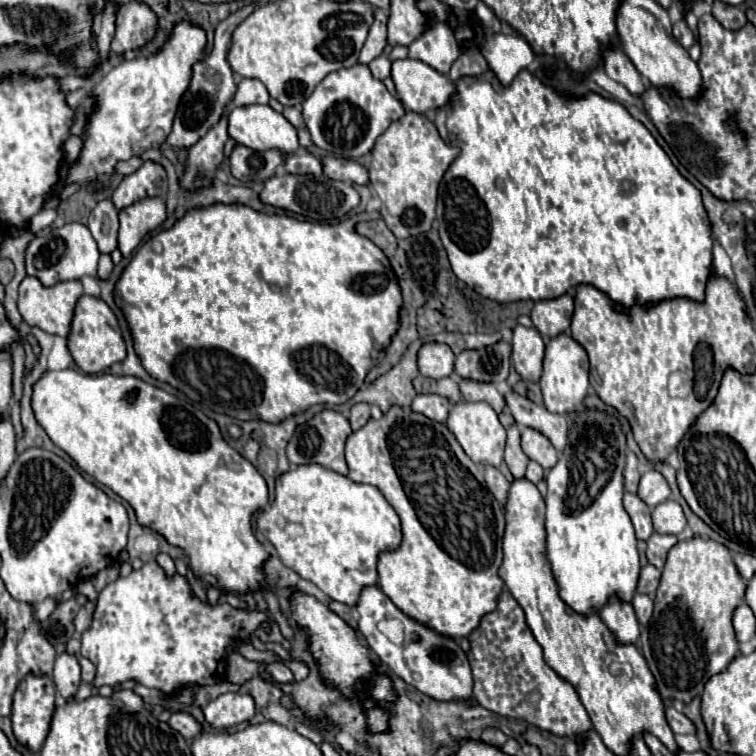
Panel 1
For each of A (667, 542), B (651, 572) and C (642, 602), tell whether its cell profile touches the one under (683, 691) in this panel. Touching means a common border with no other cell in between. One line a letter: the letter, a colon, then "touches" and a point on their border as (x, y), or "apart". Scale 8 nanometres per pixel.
A: touches (667, 554)
B: touches (658, 584)
C: touches (651, 615)

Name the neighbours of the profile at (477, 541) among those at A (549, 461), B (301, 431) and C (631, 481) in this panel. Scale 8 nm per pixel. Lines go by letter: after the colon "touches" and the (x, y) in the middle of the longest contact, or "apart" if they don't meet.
A: apart
B: touches (344, 453)
C: apart

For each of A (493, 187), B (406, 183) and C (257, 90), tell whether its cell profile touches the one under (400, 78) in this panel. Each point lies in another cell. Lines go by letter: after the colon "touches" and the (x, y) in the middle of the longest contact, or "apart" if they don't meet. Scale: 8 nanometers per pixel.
A: touches (449, 99)
B: touches (415, 111)
C: apart

